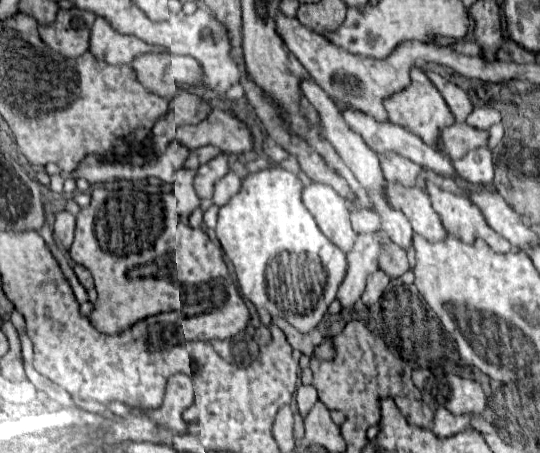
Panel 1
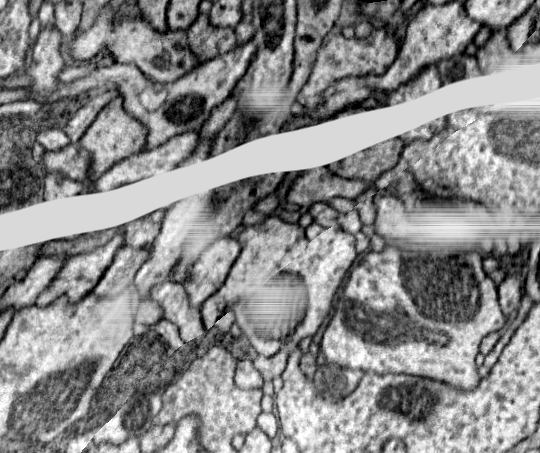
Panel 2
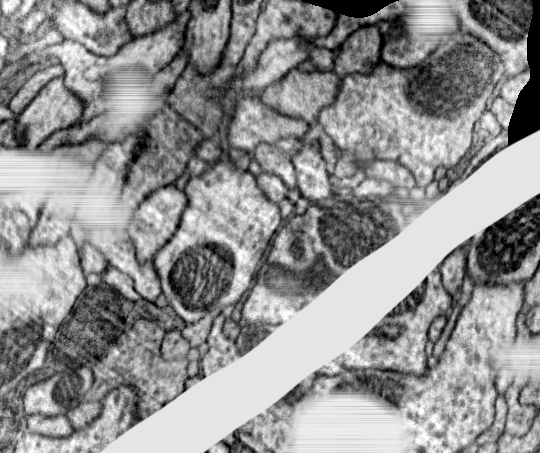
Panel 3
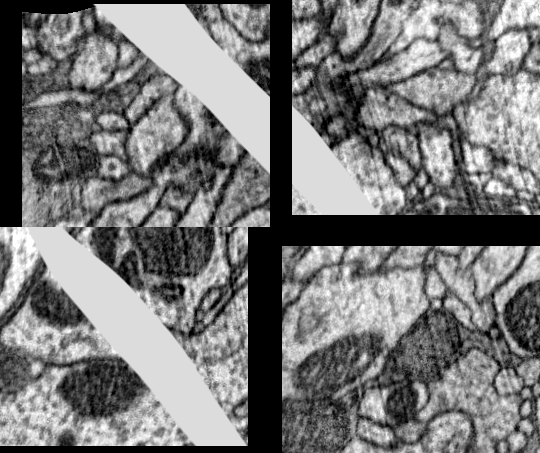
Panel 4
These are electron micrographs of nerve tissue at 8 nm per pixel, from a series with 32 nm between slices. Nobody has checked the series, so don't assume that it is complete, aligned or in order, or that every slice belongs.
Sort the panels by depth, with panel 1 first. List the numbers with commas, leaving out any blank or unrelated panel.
1, 2, 3, 4

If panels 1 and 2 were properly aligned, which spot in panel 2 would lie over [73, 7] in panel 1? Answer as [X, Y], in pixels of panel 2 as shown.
[459, 56]

